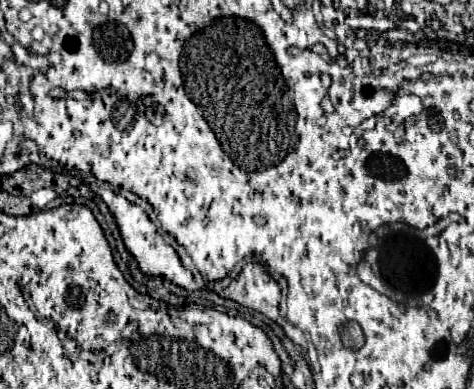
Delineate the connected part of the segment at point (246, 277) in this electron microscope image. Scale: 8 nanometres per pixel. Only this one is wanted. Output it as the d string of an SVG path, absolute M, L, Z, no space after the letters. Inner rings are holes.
M245 262L241 272L229 282L217 282L217 292L227 298L235 298L239 304L263 312L271 320L279 318L279 300L281 288L271 278L269 270L261 262ZM257 272L257 274L255 274ZM259 280L259 284L255 282Z

